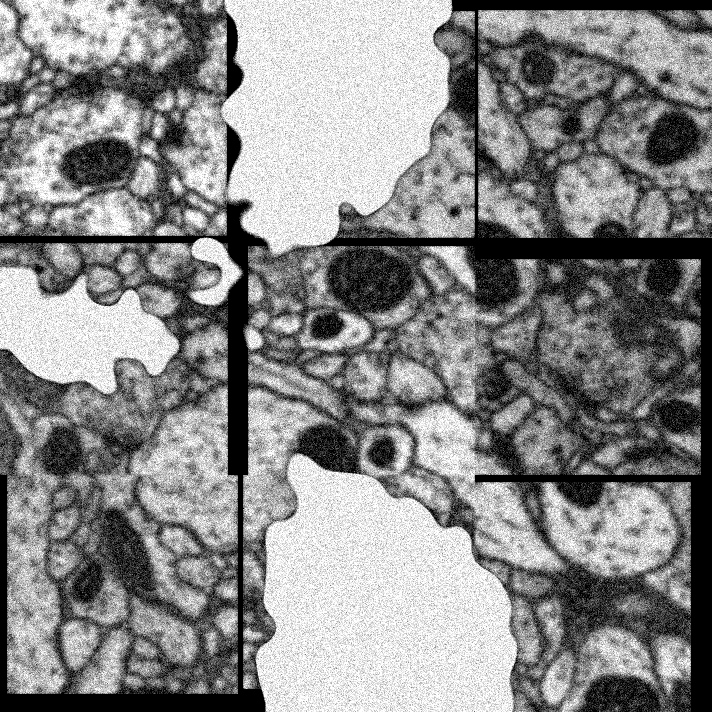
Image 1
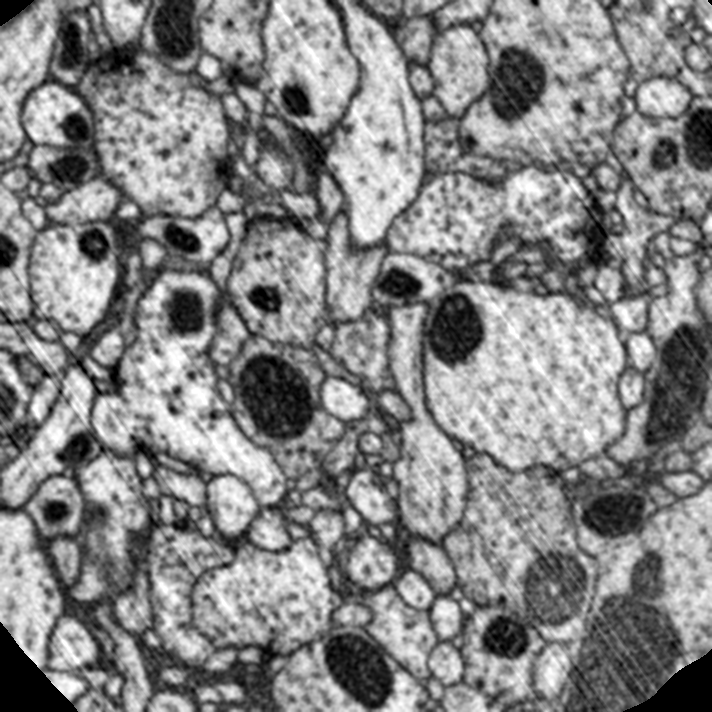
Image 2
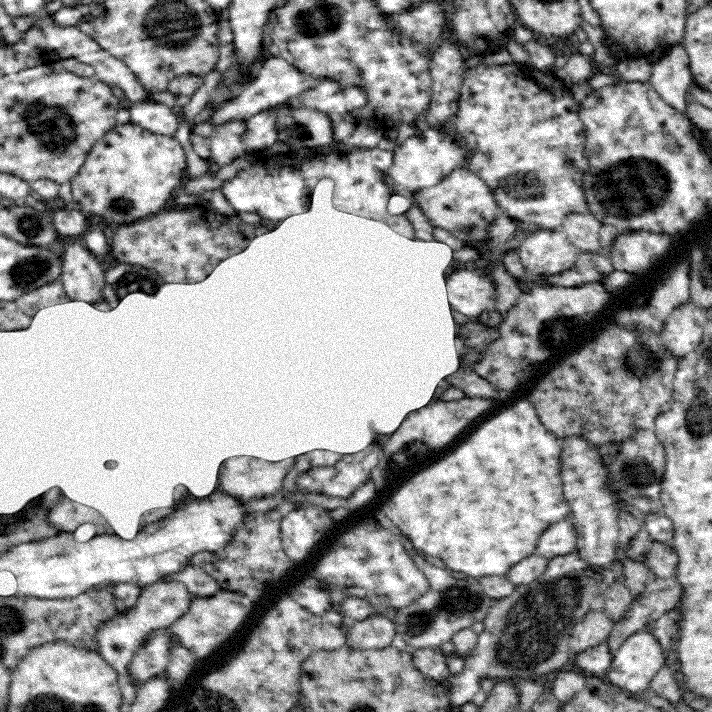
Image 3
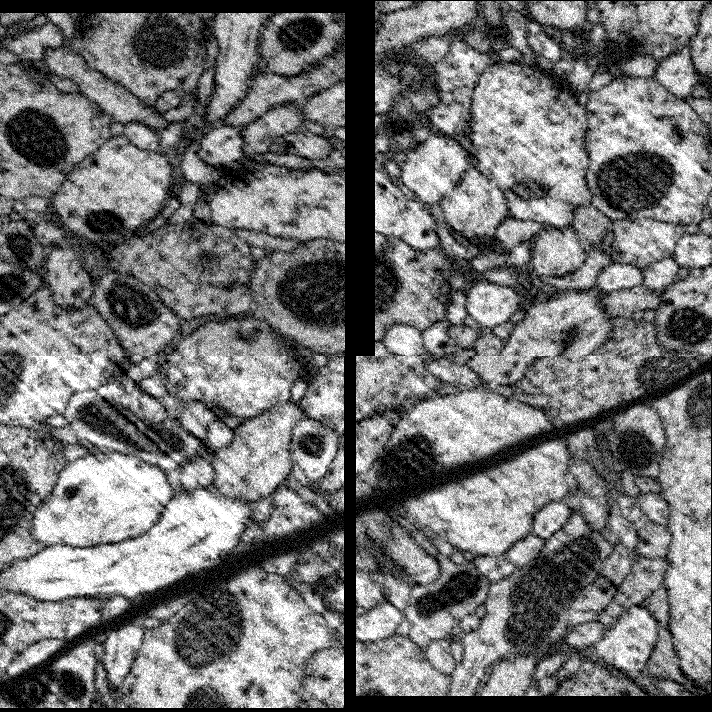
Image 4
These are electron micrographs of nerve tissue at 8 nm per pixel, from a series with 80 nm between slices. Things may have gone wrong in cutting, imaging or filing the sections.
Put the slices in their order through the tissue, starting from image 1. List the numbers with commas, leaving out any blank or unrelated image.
1, 2, 4, 3

